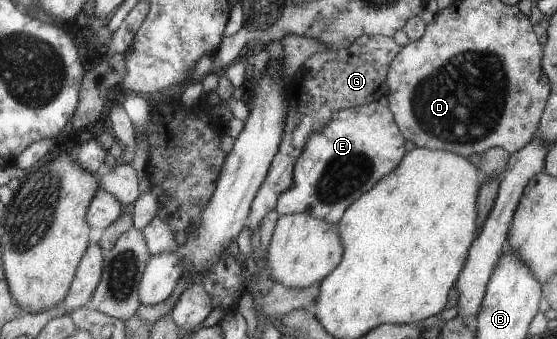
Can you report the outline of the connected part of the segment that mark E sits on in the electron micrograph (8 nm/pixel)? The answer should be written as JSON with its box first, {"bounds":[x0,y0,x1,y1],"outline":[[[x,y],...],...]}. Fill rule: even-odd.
{"bounds":[276,101,404,226],"outline":[[[377,101],[331,112],[325,126],[305,137],[305,146],[293,164],[291,182],[276,200],[277,214],[305,212],[335,226],[356,198],[392,172],[404,158],[404,135],[391,113]]]}

